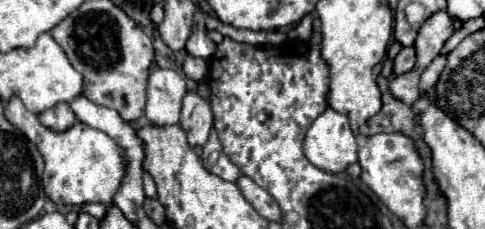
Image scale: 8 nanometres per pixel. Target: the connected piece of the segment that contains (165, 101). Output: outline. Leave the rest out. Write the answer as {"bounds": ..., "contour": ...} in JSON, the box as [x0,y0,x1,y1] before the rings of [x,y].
{"bounds":[145,68,187,126],"contour":[[[155,68],[149,74],[145,116],[153,126],[179,124],[183,98],[187,94],[185,78],[175,70]]]}

